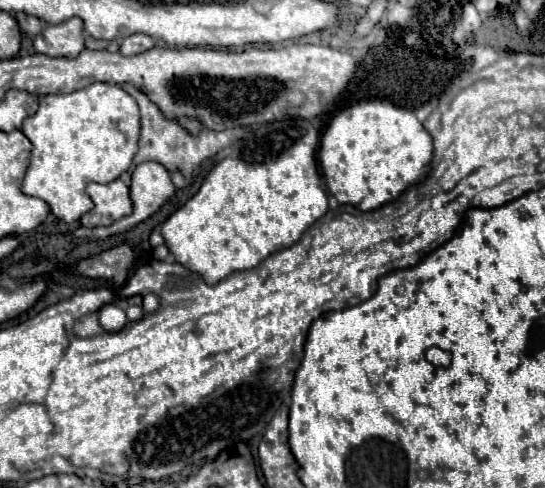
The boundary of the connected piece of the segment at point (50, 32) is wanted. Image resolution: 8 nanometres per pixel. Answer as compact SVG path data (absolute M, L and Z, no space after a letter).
M73 17L59 25L47 25L35 37L35 51L49 57L77 57L85 49L83 23Z

